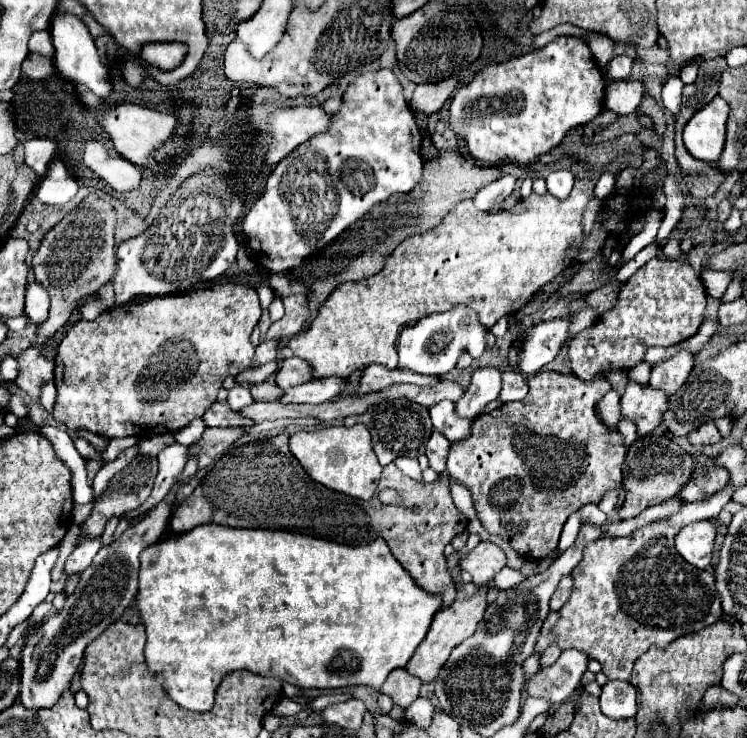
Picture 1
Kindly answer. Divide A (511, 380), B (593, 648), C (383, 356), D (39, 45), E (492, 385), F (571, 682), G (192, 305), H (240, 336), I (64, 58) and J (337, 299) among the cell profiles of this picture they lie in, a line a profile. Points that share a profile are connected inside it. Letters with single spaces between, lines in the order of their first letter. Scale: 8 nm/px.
A
B
C J
D
E
F
G H
I

